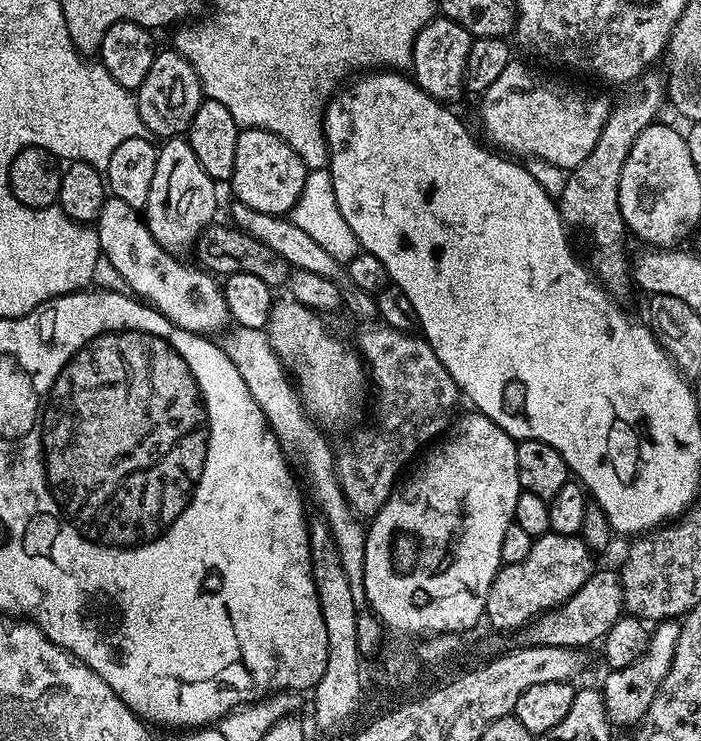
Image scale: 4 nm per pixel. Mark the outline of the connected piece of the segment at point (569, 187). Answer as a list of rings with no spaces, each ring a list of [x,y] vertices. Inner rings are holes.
[[[649,70],[635,81],[632,93],[619,105],[613,107],[612,113],[608,115],[606,126],[602,126],[602,134],[598,134],[598,142],[594,142],[594,150],[582,158],[582,162],[577,168],[571,169],[567,173],[568,181],[564,184],[564,189],[558,195],[558,214],[564,219],[565,225],[576,232],[580,232],[580,240],[584,243],[584,248],[592,252],[592,264],[594,276],[597,281],[613,297],[624,296],[628,292],[628,287],[633,287],[634,281],[630,271],[630,256],[624,253],[624,236],[626,229],[624,219],[620,213],[620,179],[622,178],[622,166],[626,166],[626,158],[630,154],[630,146],[634,146],[634,138],[646,130],[646,126],[657,123],[660,107],[666,104],[666,80],[660,76],[656,70]]]

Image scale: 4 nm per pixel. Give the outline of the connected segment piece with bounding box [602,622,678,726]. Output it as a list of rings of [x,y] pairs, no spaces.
[[[660,622],[651,629],[650,639],[642,656],[630,666],[609,671],[608,677],[602,683],[606,714],[613,725],[635,725],[643,720],[644,712],[650,706],[652,696],[658,694],[658,686],[668,673],[668,661],[674,654],[676,645],[677,625],[672,622]]]

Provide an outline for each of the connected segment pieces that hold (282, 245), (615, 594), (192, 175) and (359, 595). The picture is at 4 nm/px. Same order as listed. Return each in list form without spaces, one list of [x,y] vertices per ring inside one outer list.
[[[235,201],[230,210],[231,223],[250,234],[254,238],[258,238],[260,242],[266,242],[266,246],[270,246],[275,253],[286,261],[295,269],[309,270],[310,273],[318,274],[319,277],[326,278],[327,281],[332,281],[340,285],[342,293],[342,304],[350,315],[354,316],[360,324],[373,325],[380,320],[378,314],[378,306],[373,293],[366,290],[358,290],[358,286],[354,286],[351,279],[348,277],[348,271],[345,265],[340,264],[336,258],[333,258],[310,237],[310,234],[303,233],[298,226],[295,226],[291,219],[287,217],[262,214],[261,211],[251,210],[245,203]]]
[[[608,568],[593,571],[590,578],[586,578],[584,585],[578,589],[566,602],[549,612],[536,617],[531,624],[523,629],[522,635],[528,644],[542,646],[562,646],[584,650],[587,644],[603,641],[604,635],[614,626],[616,619],[625,611],[624,584],[620,581],[619,571]]]
[[[168,138],[159,145],[158,166],[150,182],[150,198],[142,210],[150,234],[167,252],[180,254],[183,248],[191,249],[200,231],[213,223],[216,212],[218,184],[202,168],[194,150],[184,138]]]
[[[242,326],[235,327],[232,331],[234,332],[231,334],[230,340],[224,344],[225,352],[234,362],[234,366],[238,367],[238,372],[246,382],[247,389],[250,390],[250,394],[253,394],[255,402],[264,412],[264,416],[283,450],[286,452],[294,450],[302,458],[310,480],[312,496],[338,546],[338,555],[342,558],[342,570],[346,570],[346,579],[350,582],[350,594],[354,596],[357,606],[367,605],[366,590],[363,589],[366,528],[346,502],[342,486],[337,480],[334,450],[320,434],[319,430],[321,431],[321,429],[309,419],[307,412],[304,411],[304,405],[291,382],[287,369],[270,346],[267,331],[261,328]]]

